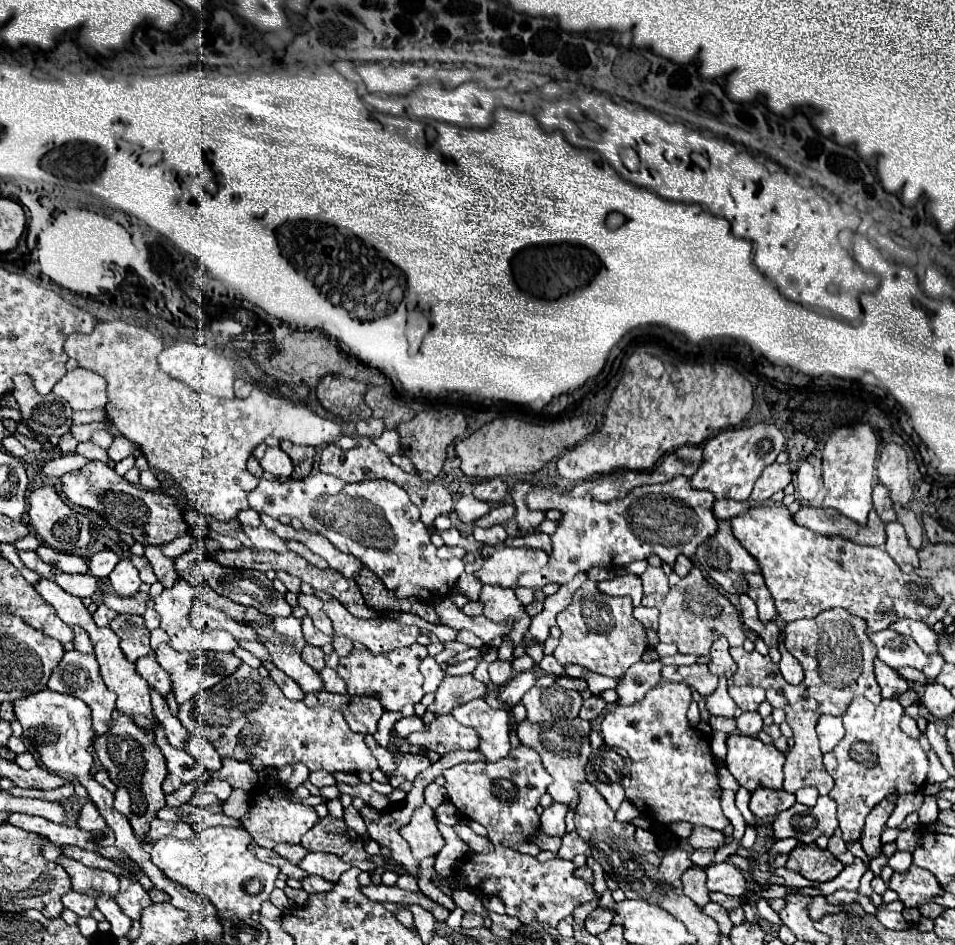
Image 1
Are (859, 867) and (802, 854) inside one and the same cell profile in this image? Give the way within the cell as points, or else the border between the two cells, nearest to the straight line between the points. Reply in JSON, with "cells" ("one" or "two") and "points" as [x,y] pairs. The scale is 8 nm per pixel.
{"cells":"two","points":[[817,882],[831,881],[832,879],[834,879],[834,877],[837,877],[842,872],[842,869],[844,869],[845,866]]}

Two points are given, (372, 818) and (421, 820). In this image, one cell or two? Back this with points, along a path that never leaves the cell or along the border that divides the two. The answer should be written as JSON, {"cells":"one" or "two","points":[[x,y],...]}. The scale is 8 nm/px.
{"cells":"two","points":[[419,862],[414,859],[408,842],[400,835],[400,829],[410,822],[416,809],[425,803]]}

